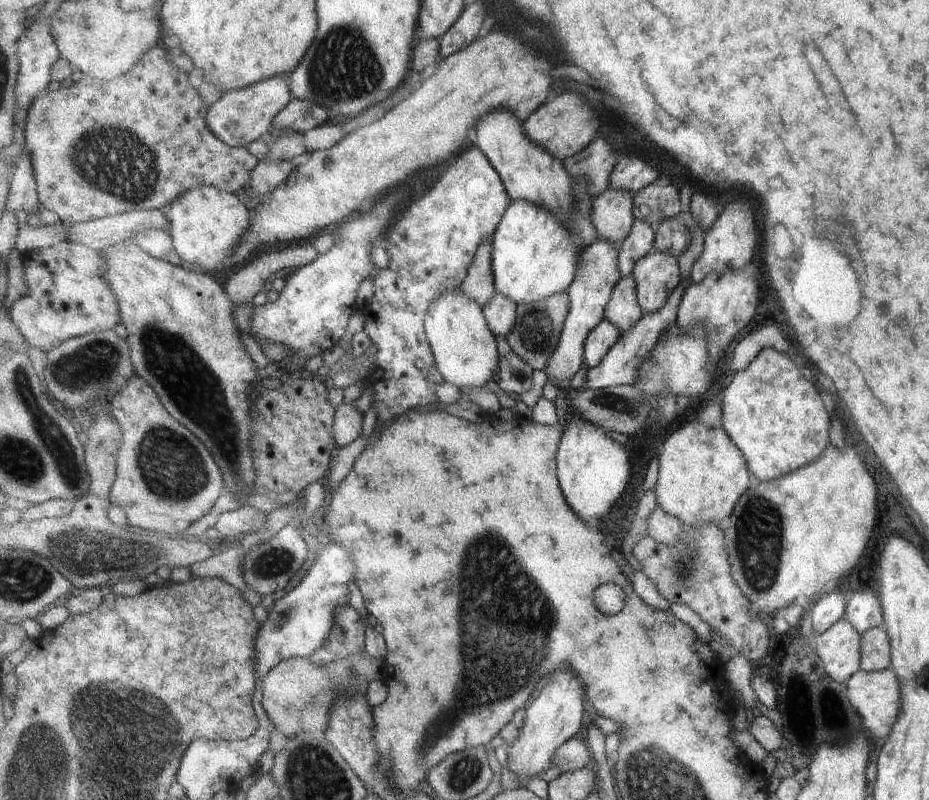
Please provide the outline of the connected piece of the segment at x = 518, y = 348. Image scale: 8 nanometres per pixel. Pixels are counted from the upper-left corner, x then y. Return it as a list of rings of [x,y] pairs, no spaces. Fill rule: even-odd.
[[[569,291],[546,298],[544,301],[518,305],[517,322],[508,336],[508,343],[527,364],[535,370],[544,371],[549,360],[560,344],[560,336],[570,313],[571,297]]]

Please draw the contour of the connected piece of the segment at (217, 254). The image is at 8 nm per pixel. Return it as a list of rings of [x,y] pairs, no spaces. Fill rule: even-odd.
[[[201,185],[181,193],[176,201],[163,208],[163,212],[176,249],[190,263],[203,265],[213,274],[243,259],[242,256],[236,257],[232,250],[240,241],[240,236],[250,227],[251,216],[250,210],[243,206],[235,194]]]

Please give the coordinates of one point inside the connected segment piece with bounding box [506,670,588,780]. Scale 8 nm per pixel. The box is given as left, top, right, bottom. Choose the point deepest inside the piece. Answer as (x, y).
(556, 714)

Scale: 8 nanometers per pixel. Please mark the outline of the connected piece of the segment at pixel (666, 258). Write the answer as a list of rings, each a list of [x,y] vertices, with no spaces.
[[[673,220],[663,222],[659,228],[656,228],[655,251],[637,262],[632,275],[638,284],[638,301],[645,315],[659,313],[668,304],[668,298],[672,296],[674,290],[681,284],[677,257],[689,248],[689,234],[691,232],[685,224]]]

